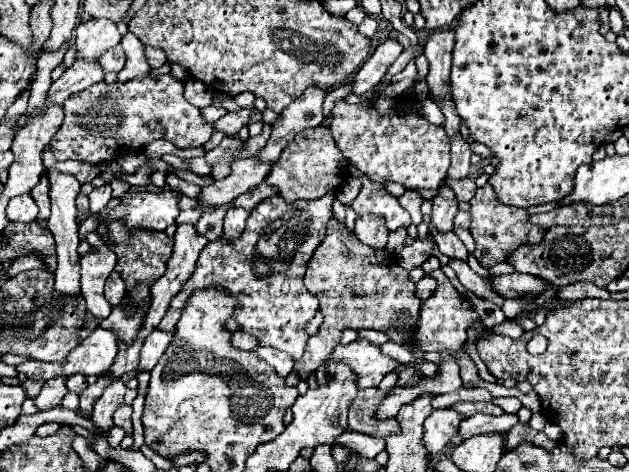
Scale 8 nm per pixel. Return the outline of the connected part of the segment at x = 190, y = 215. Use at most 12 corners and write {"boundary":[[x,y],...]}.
{"boundary":[[195,208],[183,210],[177,216],[177,224],[195,224],[205,212],[217,208]]}

